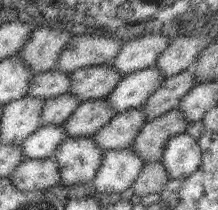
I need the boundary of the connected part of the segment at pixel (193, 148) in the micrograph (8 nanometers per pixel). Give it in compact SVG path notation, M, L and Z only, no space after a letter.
M186 133L170 137L164 147L161 163L170 180L192 175L201 165L201 151L197 141Z

